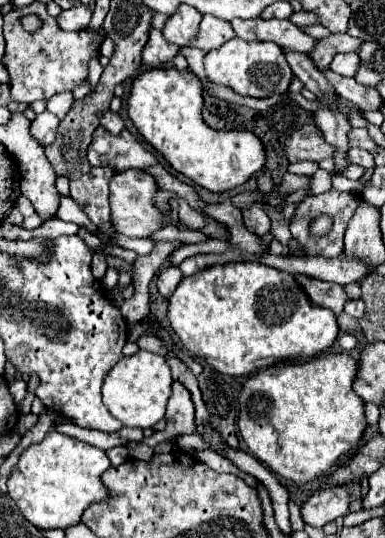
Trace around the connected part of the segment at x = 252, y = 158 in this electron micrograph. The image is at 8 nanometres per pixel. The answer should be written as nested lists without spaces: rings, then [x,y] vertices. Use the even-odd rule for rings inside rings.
[[[154,67],[144,73],[140,73],[134,81],[130,91],[126,93],[128,101],[128,117],[132,119],[138,133],[170,163],[170,167],[178,173],[182,173],[192,183],[212,191],[212,193],[224,193],[230,191],[242,183],[246,183],[252,175],[262,171],[266,163],[262,141],[250,133],[250,131],[216,131],[210,129],[202,121],[202,85],[198,77],[190,71],[178,71],[174,67]]]

